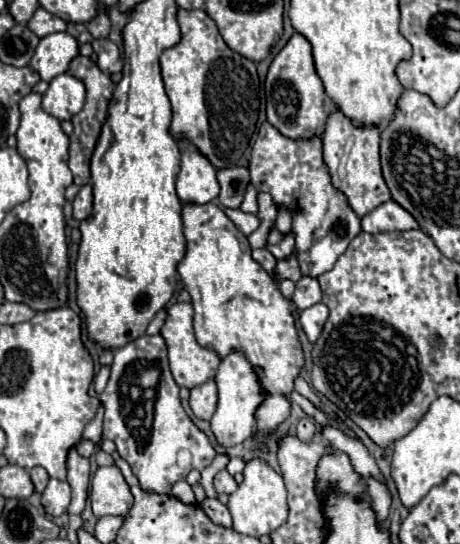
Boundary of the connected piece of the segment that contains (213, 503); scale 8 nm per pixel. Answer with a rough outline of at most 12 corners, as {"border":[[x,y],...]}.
{"border":[[204,499],[206,515],[224,527],[232,527],[230,511],[218,499]]}

